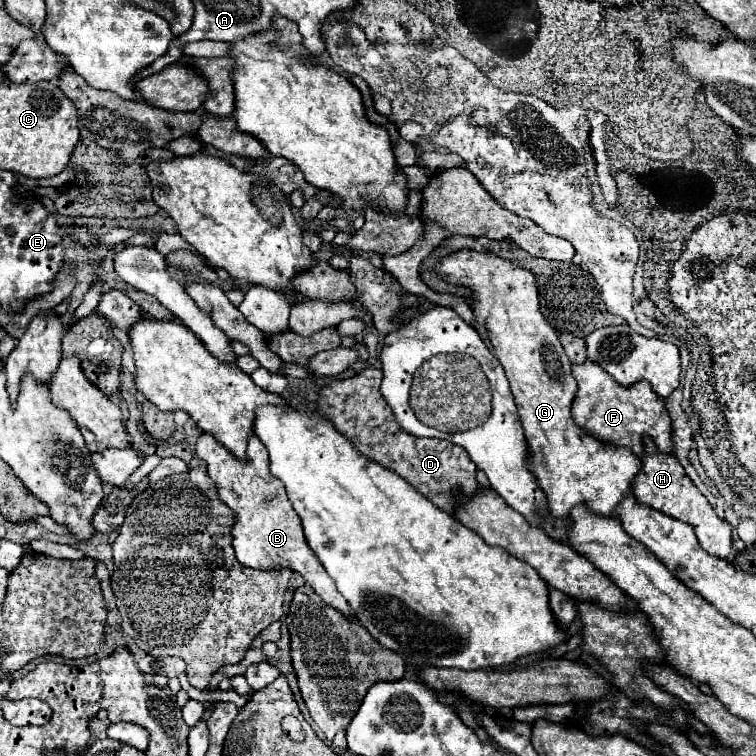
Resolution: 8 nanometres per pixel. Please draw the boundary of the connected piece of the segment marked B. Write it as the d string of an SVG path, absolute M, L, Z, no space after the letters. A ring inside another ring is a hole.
M203 433L195 443L195 455L207 463L209 477L219 487L221 499L227 501L237 515L237 523L233 527L233 549L239 563L251 569L287 567L291 571L297 571L327 605L343 611L349 617L349 603L343 599L343 595L339 595L335 581L323 571L323 565L319 565L319 559L315 559L315 553L307 547L301 519L291 507L283 483L269 471L269 455L263 443L251 433L247 445L247 461L241 461L211 435Z

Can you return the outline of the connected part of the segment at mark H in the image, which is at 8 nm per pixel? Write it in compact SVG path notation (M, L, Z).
M645 437L643 445L645 445L645 453L641 457L641 471L639 471L639 475L635 475L635 479L631 483L631 491L637 497L637 501L653 507L665 515L671 515L679 521L689 523L695 529L695 535L697 535L701 547L707 553L725 559L731 551L731 525L715 515L711 503L699 493L699 489L687 477L685 469L681 467L681 463L677 461L675 455L661 453L655 447L651 437Z

